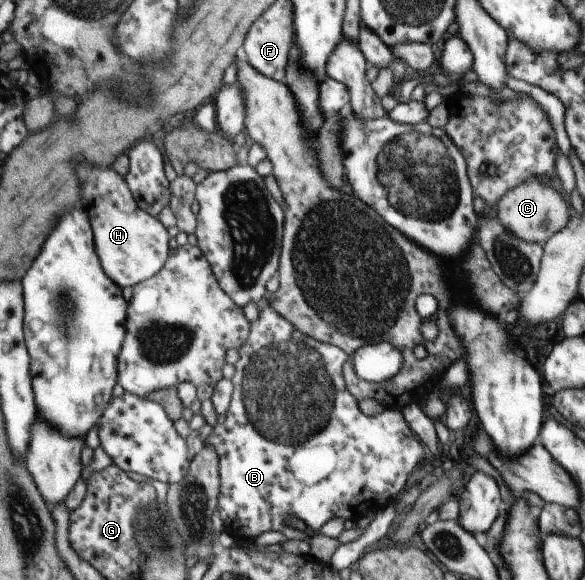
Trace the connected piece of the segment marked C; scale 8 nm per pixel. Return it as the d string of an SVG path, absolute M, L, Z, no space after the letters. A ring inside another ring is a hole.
M527 180L504 194L491 211L504 231L527 243L543 246L555 232L562 231L568 222L568 204L552 188L544 186L540 180Z

